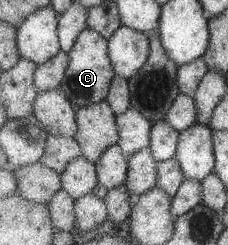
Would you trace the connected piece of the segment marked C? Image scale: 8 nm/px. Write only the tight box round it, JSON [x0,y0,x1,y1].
[59,28,116,108]

